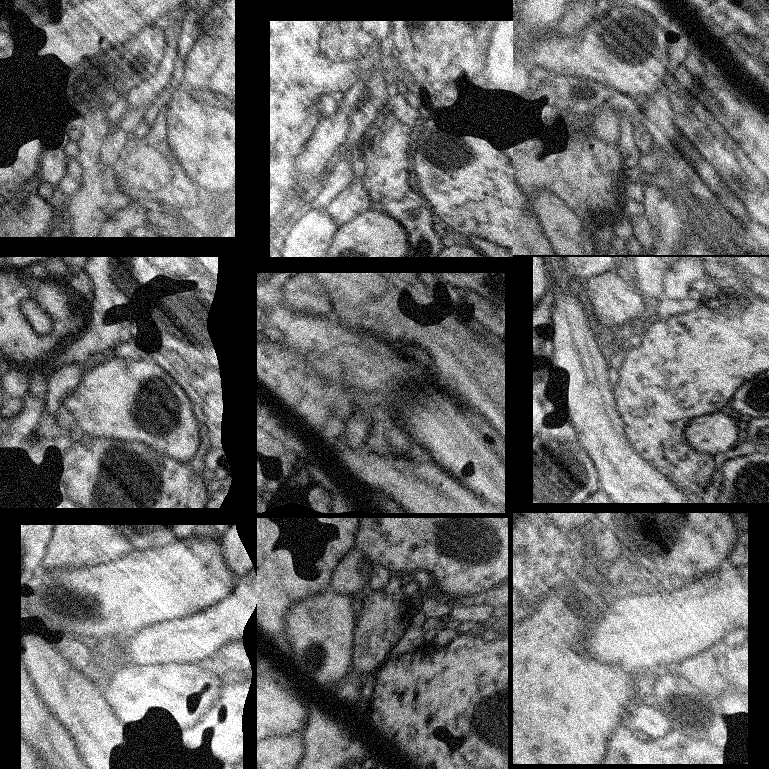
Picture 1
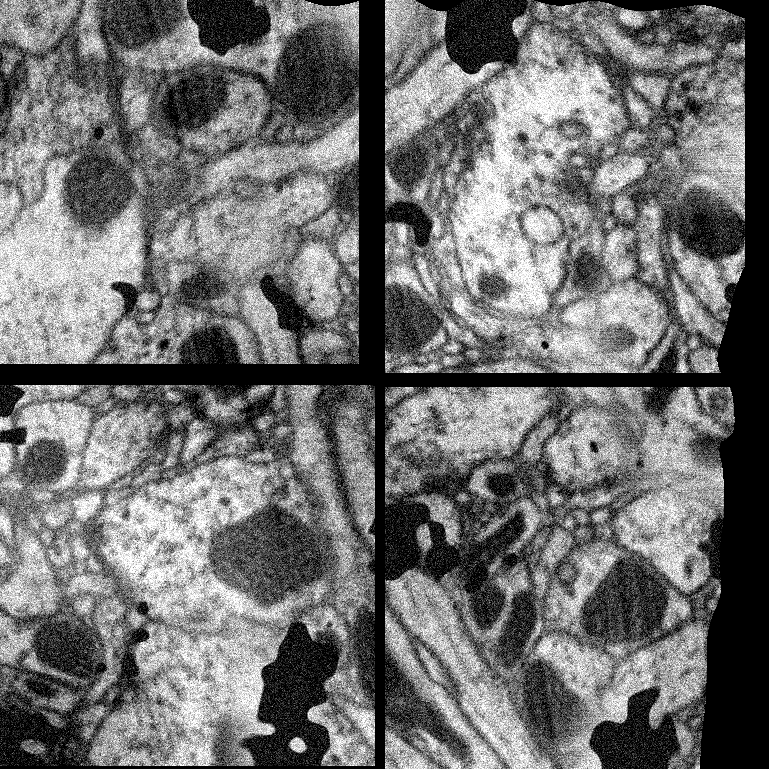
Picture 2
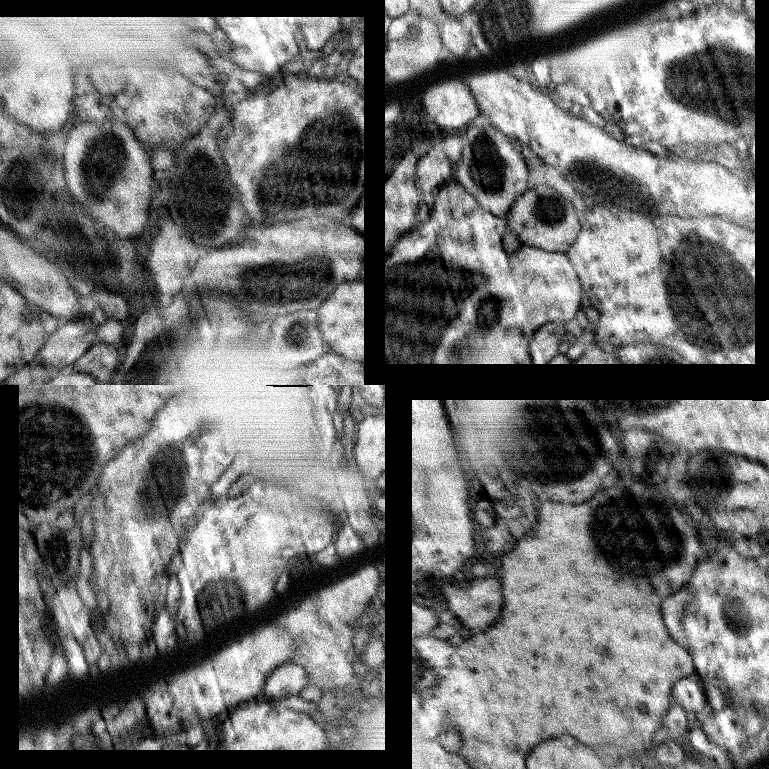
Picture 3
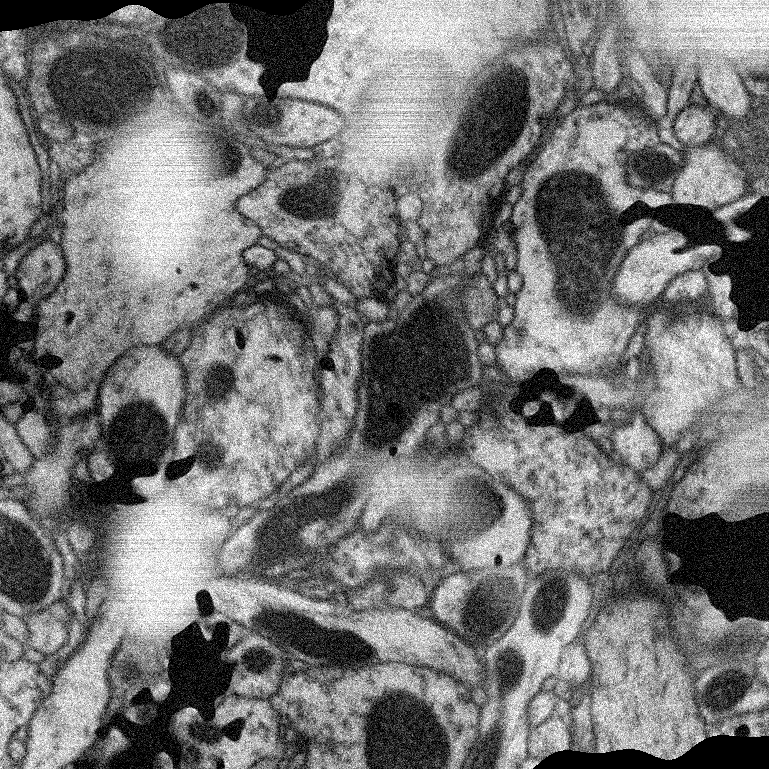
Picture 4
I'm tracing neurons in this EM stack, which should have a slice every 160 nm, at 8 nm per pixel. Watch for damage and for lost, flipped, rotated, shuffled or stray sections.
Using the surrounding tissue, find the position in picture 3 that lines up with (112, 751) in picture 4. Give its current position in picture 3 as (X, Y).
(404, 279)

